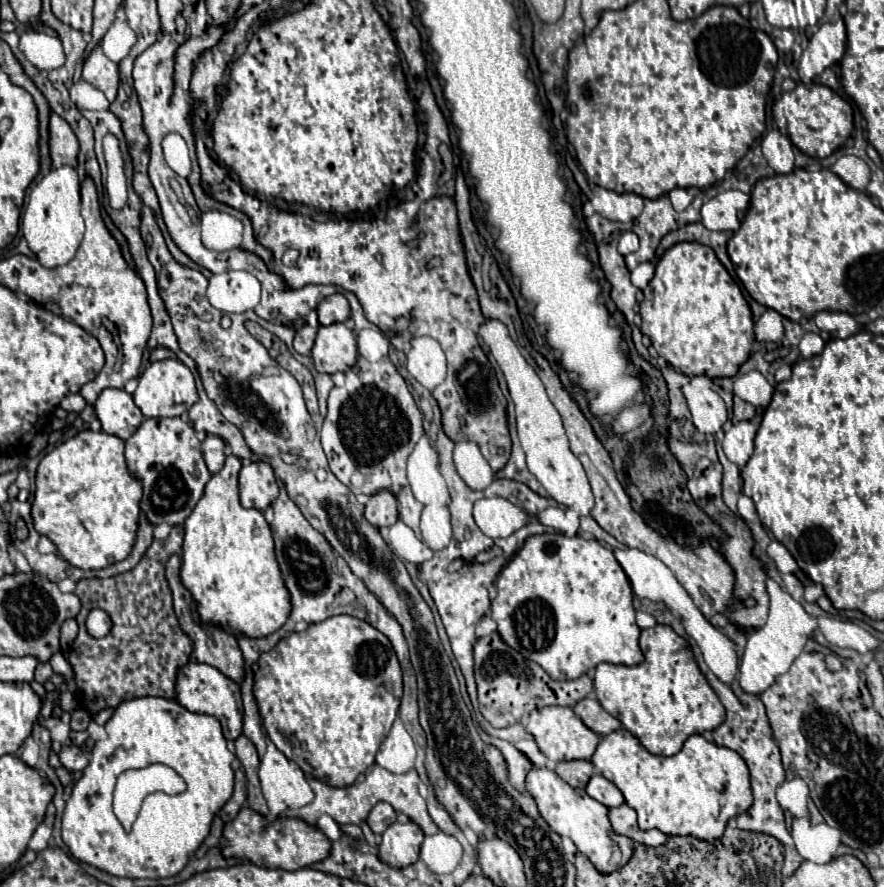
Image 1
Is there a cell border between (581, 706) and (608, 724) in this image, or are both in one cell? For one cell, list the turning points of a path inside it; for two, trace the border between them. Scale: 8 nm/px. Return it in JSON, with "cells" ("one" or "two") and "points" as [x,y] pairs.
{"cells":"one","points":[[588,713]]}

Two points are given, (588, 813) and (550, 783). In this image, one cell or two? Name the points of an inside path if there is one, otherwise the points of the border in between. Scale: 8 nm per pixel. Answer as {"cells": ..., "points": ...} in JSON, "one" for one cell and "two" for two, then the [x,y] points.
{"cells":"one","points":[[557,787]]}

